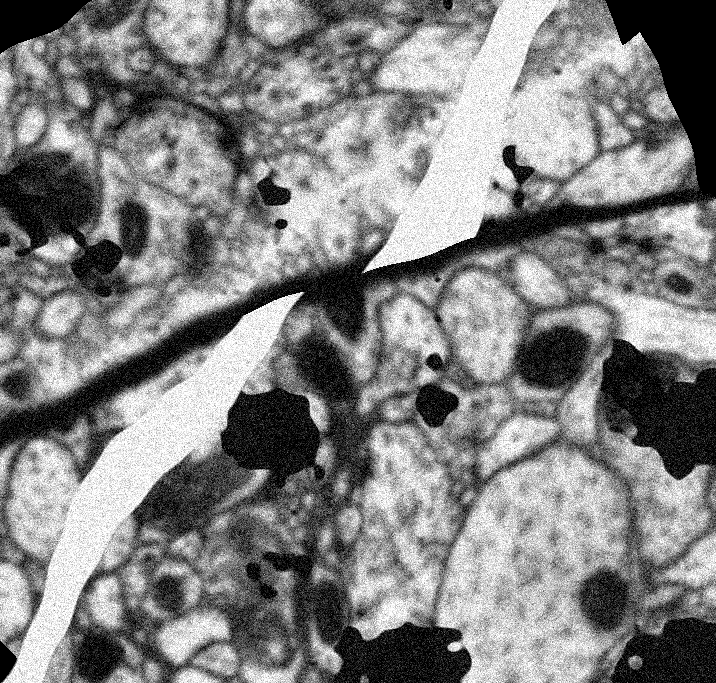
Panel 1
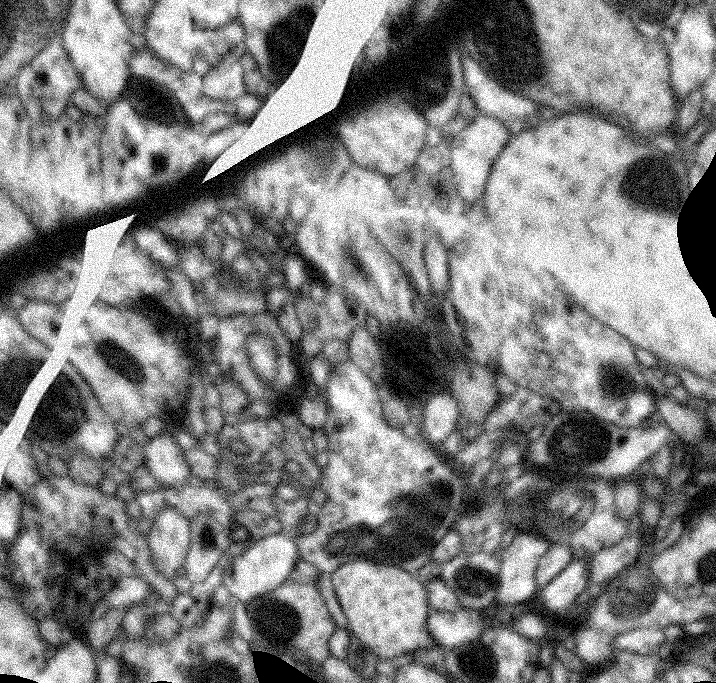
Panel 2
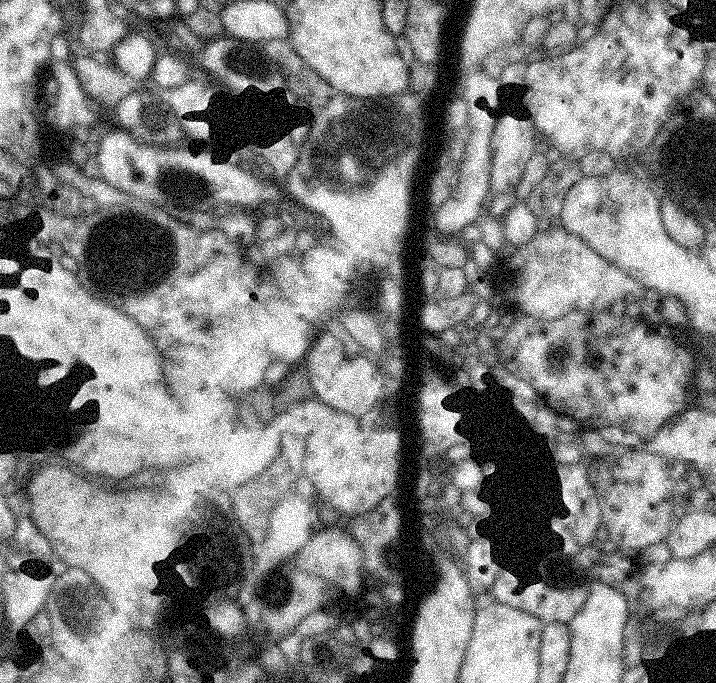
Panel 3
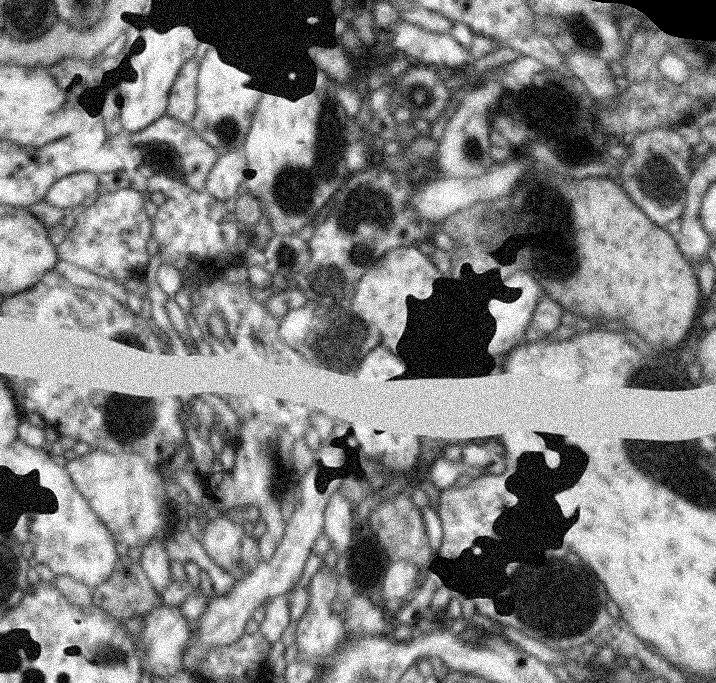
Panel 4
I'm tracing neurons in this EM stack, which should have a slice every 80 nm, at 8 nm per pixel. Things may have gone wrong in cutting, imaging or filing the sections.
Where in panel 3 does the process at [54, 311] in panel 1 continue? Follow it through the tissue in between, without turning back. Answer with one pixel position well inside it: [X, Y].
[519, 225]

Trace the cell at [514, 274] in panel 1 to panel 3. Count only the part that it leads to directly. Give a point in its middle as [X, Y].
[334, 556]

